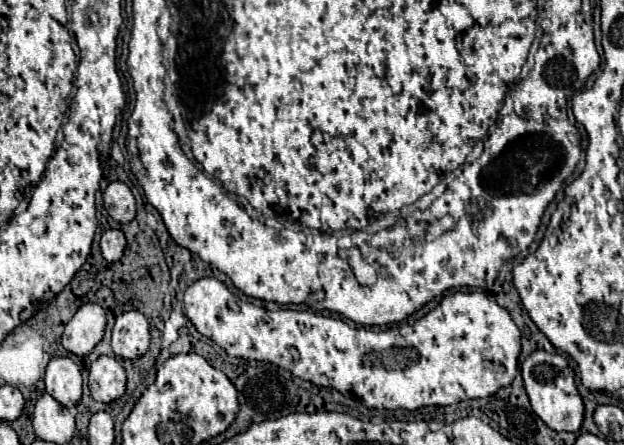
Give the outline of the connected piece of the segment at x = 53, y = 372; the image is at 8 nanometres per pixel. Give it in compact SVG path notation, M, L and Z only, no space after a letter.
M54 358L46 368L46 392L62 402L62 406L76 406L82 398L82 372L70 358Z

